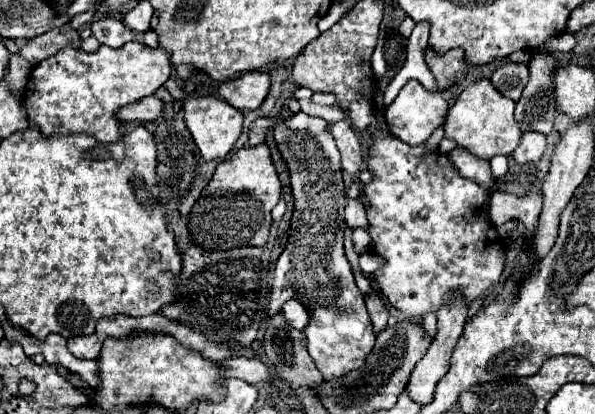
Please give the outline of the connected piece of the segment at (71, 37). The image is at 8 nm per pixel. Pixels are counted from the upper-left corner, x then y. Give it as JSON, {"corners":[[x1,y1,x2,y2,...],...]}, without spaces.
{"corners":[[65,23,63,27,59,29,51,29,43,35,37,35,33,37,31,41,27,41,23,47,21,47,21,55,31,63,31,65,37,65,41,63,43,59,55,55,57,51,65,49,65,47,79,47,81,45,81,39,79,39,79,33,75,29,69,27,69,23]]}

